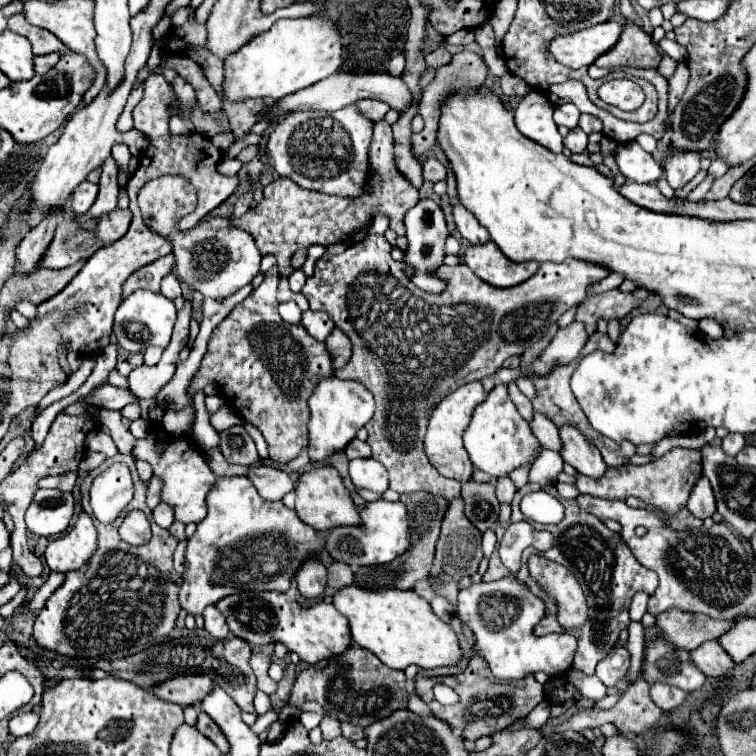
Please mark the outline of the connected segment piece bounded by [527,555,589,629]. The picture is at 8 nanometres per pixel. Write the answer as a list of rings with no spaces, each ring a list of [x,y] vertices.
[[[531,555],[529,573],[557,603],[557,621],[565,629],[579,629],[589,619],[585,593],[577,579],[559,563],[543,555]]]

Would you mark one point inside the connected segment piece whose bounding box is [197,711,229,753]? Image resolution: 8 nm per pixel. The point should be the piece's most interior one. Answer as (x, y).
(206, 725)

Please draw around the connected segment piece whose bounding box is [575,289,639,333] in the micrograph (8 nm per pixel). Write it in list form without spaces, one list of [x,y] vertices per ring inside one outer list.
[[[613,289],[613,291],[607,291],[603,295],[595,295],[595,297],[587,299],[583,303],[583,311],[577,311],[575,319],[587,323],[589,333],[593,333],[599,317],[603,317],[603,319],[611,319],[611,317],[623,319],[637,305],[639,303],[631,297],[631,293],[621,293],[621,291]]]

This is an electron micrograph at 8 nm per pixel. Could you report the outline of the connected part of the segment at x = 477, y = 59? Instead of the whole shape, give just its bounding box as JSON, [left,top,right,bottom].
[413,51,489,157]

